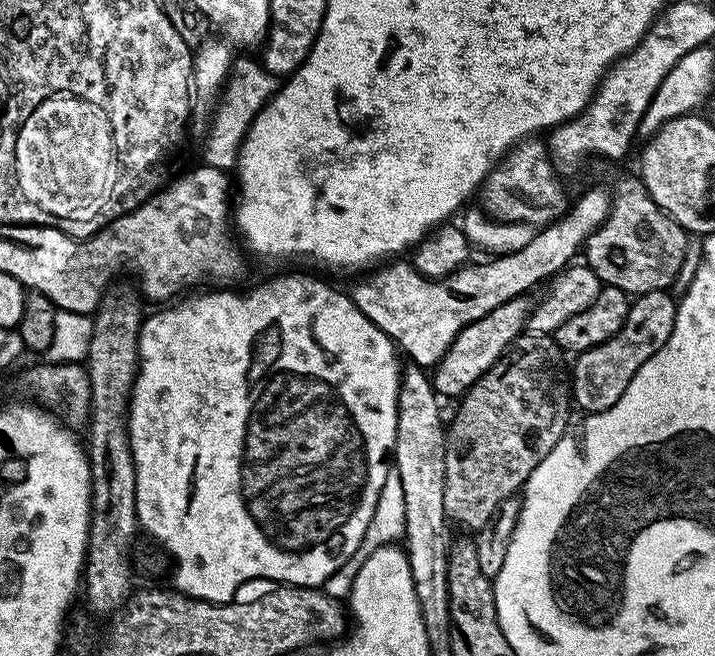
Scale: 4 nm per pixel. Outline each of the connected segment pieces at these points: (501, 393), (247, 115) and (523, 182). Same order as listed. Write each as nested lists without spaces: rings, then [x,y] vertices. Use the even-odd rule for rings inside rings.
[[[521,334],[517,336],[515,342],[502,353],[498,358],[498,362],[494,362],[494,366],[490,366],[490,370],[486,370],[486,374],[482,374],[482,378],[478,378],[478,382],[474,382],[474,386],[470,386],[467,392],[463,393],[462,399],[459,401],[460,413],[456,416],[456,425],[451,425],[450,431],[447,433],[446,451],[446,490],[444,491],[444,515],[453,524],[461,524],[464,530],[479,530],[486,526],[486,522],[490,522],[490,518],[498,510],[498,506],[502,502],[513,499],[523,489],[524,483],[528,480],[529,474],[534,470],[534,466],[538,466],[538,462],[542,462],[542,458],[546,458],[546,454],[550,454],[550,450],[554,450],[554,446],[563,438],[565,432],[569,431],[568,424],[568,404],[570,408],[570,372],[564,368],[565,353],[561,352],[559,346],[556,345],[555,339],[548,334]]]
[[[237,59],[233,63],[230,79],[226,85],[226,95],[219,105],[220,113],[216,116],[216,125],[212,128],[212,137],[204,148],[203,163],[210,168],[232,170],[239,165],[240,148],[244,145],[246,134],[254,118],[263,110],[265,104],[276,95],[278,78],[264,69],[263,63],[254,64],[250,60]]]
[[[528,138],[516,145],[493,168],[482,188],[482,208],[495,220],[506,223],[524,222],[547,226],[565,211],[564,192],[556,177],[547,143],[540,138]]]

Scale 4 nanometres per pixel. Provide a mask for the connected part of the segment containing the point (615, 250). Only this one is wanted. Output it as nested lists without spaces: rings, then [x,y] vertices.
[[[639,179],[624,180],[617,188],[614,188],[612,197],[612,210],[607,220],[598,231],[588,239],[586,245],[586,263],[589,268],[598,274],[601,285],[617,288],[629,294],[643,294],[645,292],[658,292],[668,290],[675,285],[676,275],[686,258],[686,246],[690,239],[680,225],[652,201],[650,194],[645,190]]]

